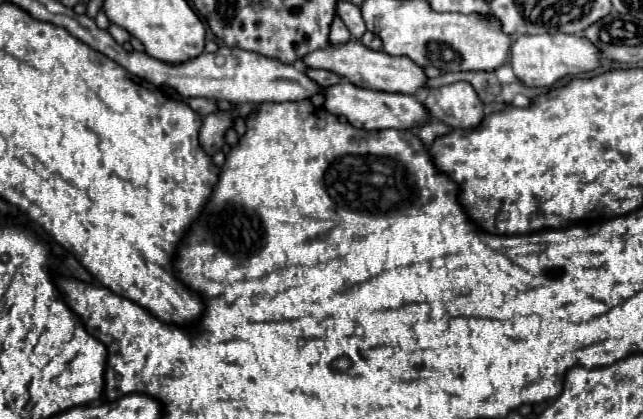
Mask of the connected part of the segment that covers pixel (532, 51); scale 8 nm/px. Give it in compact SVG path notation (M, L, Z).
M541 34L541 36L517 36L511 44L509 64L517 80L525 86L551 86L555 80L567 74L589 72L599 66L599 50L577 34Z

